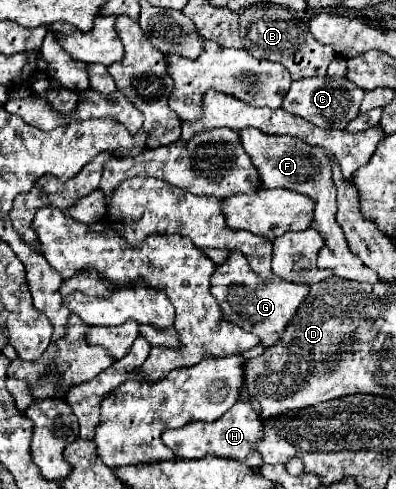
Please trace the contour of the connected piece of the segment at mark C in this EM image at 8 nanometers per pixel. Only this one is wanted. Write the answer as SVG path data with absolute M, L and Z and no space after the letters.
M307 77L291 83L289 93L283 99L283 109L291 115L299 115L319 127L329 129L345 129L351 119L359 115L359 105L363 101L363 89L355 87L347 77L331 79L331 77Z

